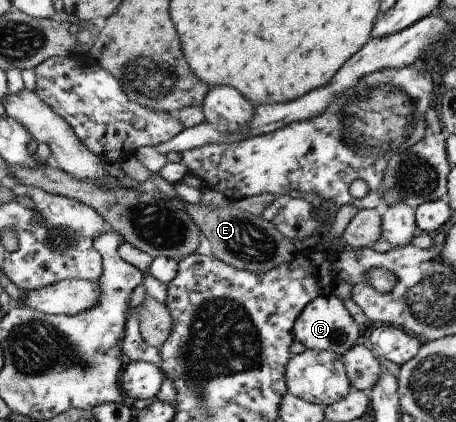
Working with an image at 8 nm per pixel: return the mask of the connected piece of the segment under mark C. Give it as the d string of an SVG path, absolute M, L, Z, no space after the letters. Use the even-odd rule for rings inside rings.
M322 295L309 302L293 326L295 340L302 342L308 350L330 351L341 356L348 352L360 338L360 328L344 308L338 297Z

